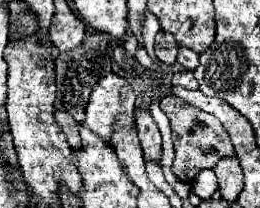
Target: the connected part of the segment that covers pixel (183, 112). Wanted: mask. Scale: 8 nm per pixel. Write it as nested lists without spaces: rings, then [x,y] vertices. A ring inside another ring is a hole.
[[[167,94],[161,98],[159,102],[161,110],[167,114],[169,122],[171,122],[171,130],[173,130],[173,142],[175,142],[175,162],[173,162],[173,172],[175,176],[181,180],[181,182],[187,182],[191,184],[193,178],[197,176],[199,170],[203,168],[215,168],[215,164],[227,156],[235,156],[235,150],[231,146],[231,140],[229,140],[229,134],[223,130],[221,122],[187,104],[183,98],[175,96],[175,94]]]

